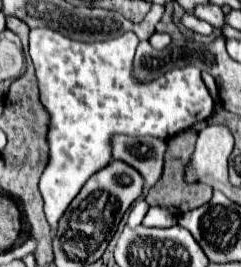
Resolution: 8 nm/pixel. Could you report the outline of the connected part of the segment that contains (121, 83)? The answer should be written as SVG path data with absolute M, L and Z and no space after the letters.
M37 27L37 29L31 29L29 33L29 55L37 71L41 105L45 107L51 119L49 133L47 133L49 163L39 181L39 191L45 201L45 213L51 229L57 229L59 217L65 213L65 209L79 193L79 189L85 185L85 181L111 161L111 139L109 139L111 135L117 135L117 133L131 135L131 137L151 135L167 141L175 133L191 129L191 125L209 119L213 113L213 99L197 67L171 69L159 79L153 79L149 83L137 81L133 77L133 57L135 57L137 43L139 39L133 31L127 31L117 39L93 41L93 43L83 43L83 41L63 37L61 33L49 27Z

